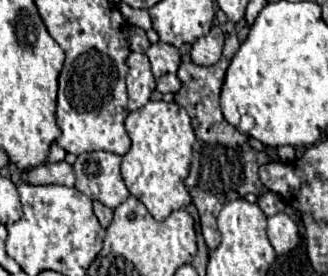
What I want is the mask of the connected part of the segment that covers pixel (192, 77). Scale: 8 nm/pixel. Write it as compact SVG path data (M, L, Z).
M231 32L225 38L225 48L223 48L223 56L217 64L213 66L199 66L193 62L181 64L177 70L177 76L181 80L181 90L175 94L175 102L181 104L187 114L191 116L191 124L197 136L197 144L193 146L193 162L191 162L191 174L185 180L185 186L189 188L189 194L193 198L193 204L199 210L199 220L201 220L201 230L203 230L203 238L205 244L209 246L209 250L215 250L217 244L221 242L219 230L217 230L217 196L213 194L213 190L235 190L241 188L243 196L253 192L253 194L263 194L265 186L259 180L259 160L257 160L257 150L253 150L247 142L247 136L243 136L241 132L237 132L221 114L221 104L219 104L219 94L221 94L221 86L225 80L225 72L231 64L233 54L239 48L239 40L237 34Z

